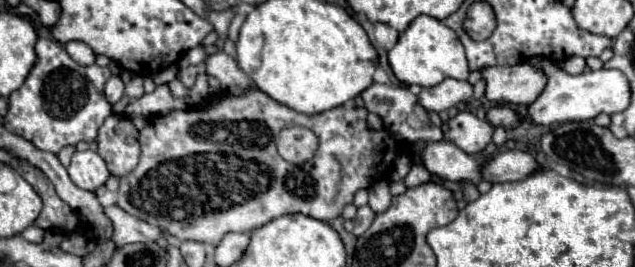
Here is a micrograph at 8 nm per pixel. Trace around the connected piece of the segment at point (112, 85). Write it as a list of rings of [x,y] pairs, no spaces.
[[[120,77],[108,79],[108,81],[106,81],[106,87],[104,87],[104,95],[106,95],[106,99],[108,99],[112,105],[114,105],[116,101],[120,101],[122,95],[124,95],[124,83],[122,83],[122,79],[120,79]]]

